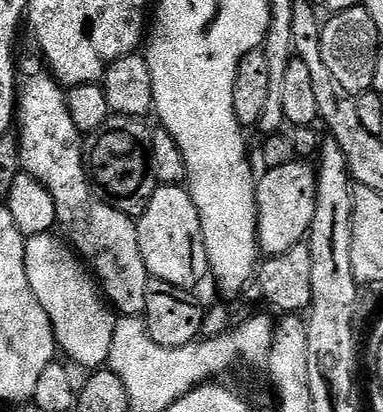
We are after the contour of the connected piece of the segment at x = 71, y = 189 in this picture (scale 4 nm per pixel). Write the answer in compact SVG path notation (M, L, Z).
M46 73L32 76L27 83L25 80L16 95L16 123L22 126L18 144L23 172L36 177L52 193L57 226L66 230L69 246L96 276L106 302L119 316L141 316L146 310L146 290L152 276L140 253L138 224L98 198L90 186L82 163L84 136L72 125L62 84Z

